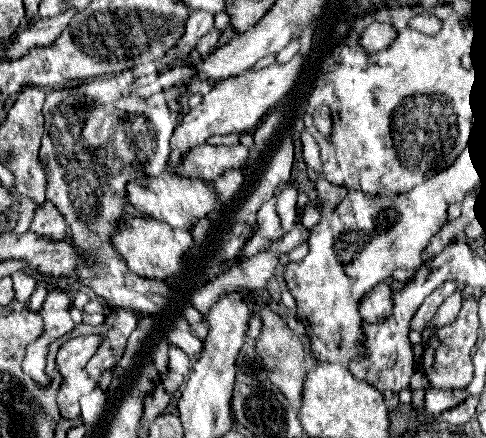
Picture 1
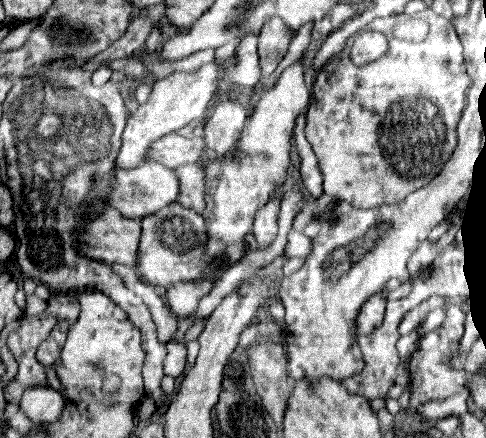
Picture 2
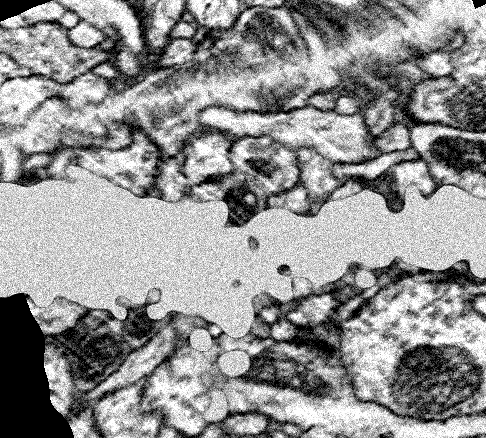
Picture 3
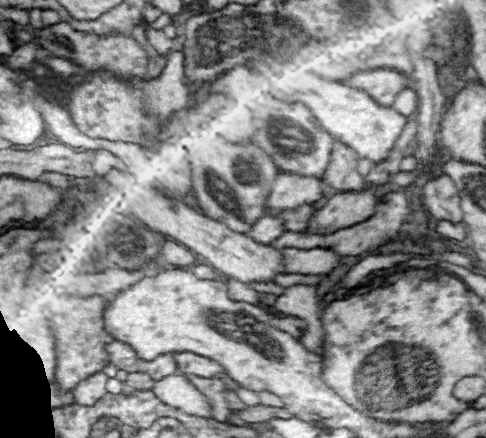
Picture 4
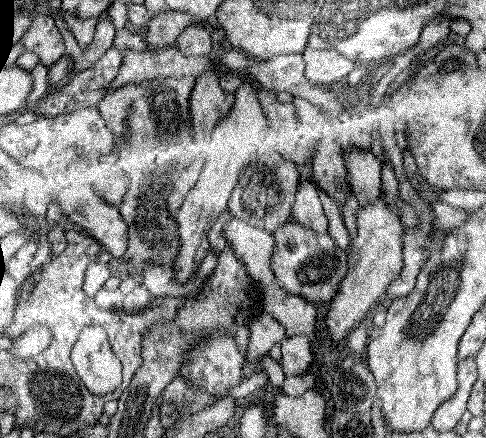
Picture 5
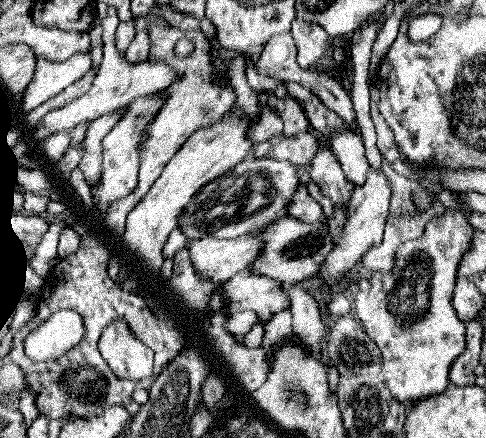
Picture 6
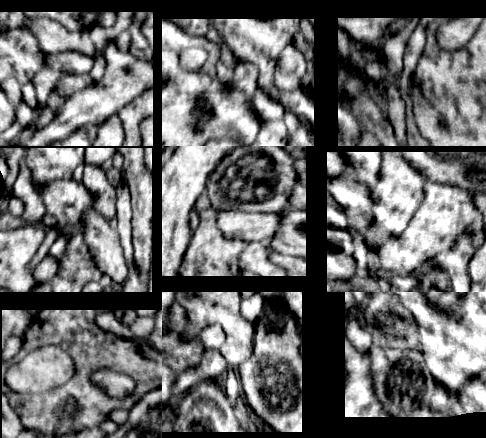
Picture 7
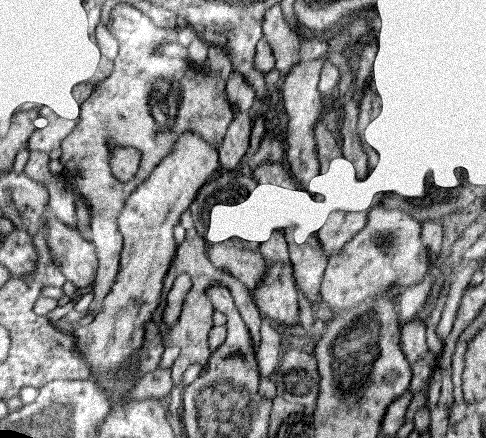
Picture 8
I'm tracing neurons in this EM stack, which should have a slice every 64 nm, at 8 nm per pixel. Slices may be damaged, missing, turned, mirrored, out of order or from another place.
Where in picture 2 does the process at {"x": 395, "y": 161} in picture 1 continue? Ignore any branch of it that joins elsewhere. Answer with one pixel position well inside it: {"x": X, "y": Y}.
{"x": 381, "y": 131}

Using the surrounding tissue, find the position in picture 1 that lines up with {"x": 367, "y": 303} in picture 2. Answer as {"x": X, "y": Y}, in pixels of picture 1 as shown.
{"x": 378, "y": 292}

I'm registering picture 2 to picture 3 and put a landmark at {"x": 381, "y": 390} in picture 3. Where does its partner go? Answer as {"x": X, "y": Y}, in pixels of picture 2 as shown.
{"x": 402, "y": 184}

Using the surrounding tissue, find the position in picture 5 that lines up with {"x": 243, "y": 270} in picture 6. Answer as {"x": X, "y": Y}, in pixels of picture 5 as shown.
{"x": 280, "y": 275}

